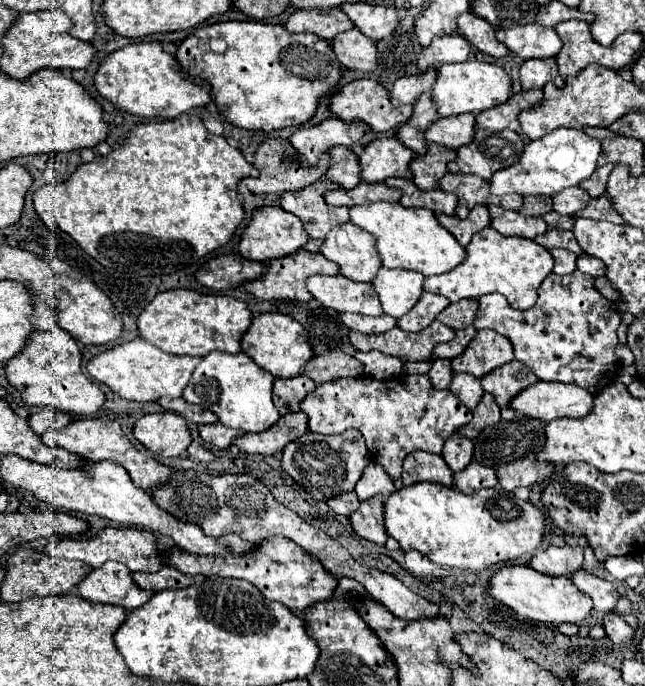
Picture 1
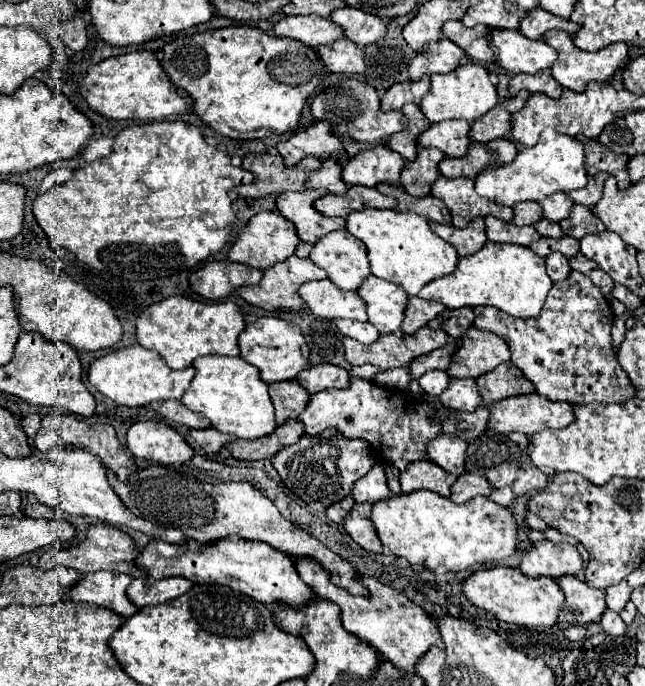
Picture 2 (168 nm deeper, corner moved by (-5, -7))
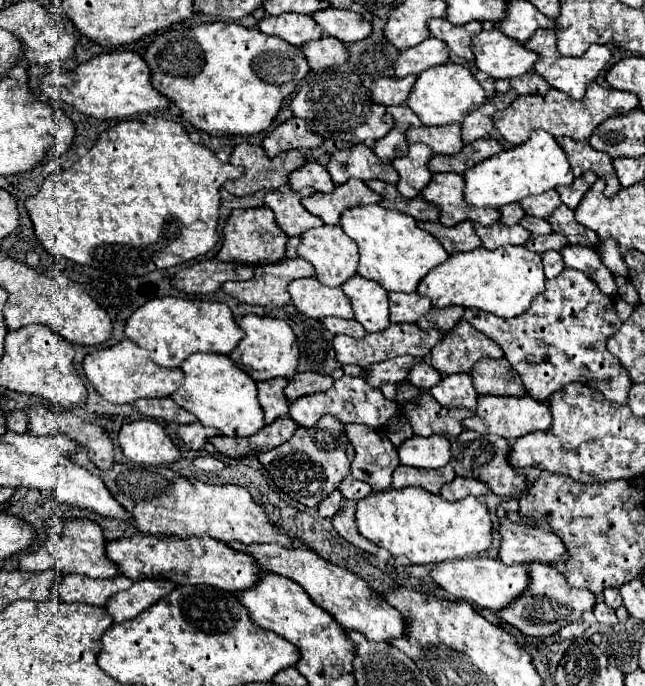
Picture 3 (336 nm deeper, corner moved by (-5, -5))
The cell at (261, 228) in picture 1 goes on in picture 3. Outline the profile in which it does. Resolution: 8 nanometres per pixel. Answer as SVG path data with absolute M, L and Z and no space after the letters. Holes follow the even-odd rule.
M268 207L232 211L224 227L224 243L218 253L218 259L246 263L246 265L278 263L286 257L286 243L288 243L288 235L278 227L274 213Z

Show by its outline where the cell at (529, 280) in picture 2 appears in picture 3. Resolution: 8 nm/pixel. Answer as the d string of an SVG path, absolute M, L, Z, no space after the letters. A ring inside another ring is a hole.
M520 245L488 251L478 247L468 253L454 253L444 265L430 271L418 285L418 295L428 297L436 307L478 307L498 317L518 317L528 311L534 297L544 293L542 257Z

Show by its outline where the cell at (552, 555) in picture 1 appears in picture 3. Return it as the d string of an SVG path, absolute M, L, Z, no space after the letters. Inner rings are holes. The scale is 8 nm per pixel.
M508 519L500 521L500 559L506 565L530 565L560 563L566 555L566 545L556 533L534 529L530 525L516 525Z

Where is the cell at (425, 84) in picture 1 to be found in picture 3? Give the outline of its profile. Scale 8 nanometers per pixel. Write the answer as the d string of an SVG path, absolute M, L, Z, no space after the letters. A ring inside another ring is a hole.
M408 75L404 79L398 79L398 77L378 79L378 81L374 81L374 87L372 87L372 99L386 107L404 105L414 83L416 83L414 75Z

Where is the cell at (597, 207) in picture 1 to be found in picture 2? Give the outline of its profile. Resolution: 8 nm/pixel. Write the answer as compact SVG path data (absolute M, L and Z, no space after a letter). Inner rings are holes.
M572 205L568 219L562 219L560 227L564 235L570 235L574 239L582 239L584 235L590 233L602 233L606 229L604 223L584 205Z

